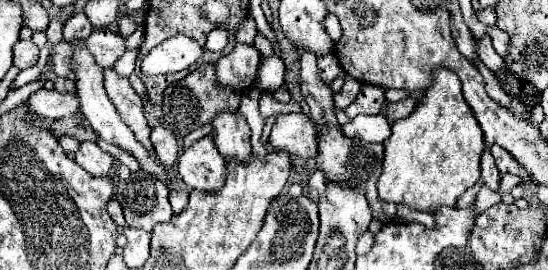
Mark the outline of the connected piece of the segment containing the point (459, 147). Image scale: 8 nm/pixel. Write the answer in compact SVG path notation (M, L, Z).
M440 68L416 110L406 120L392 124L392 136L384 142L378 194L384 202L404 204L420 212L456 206L456 200L480 180L482 152L482 128L462 96L462 82L452 70Z

